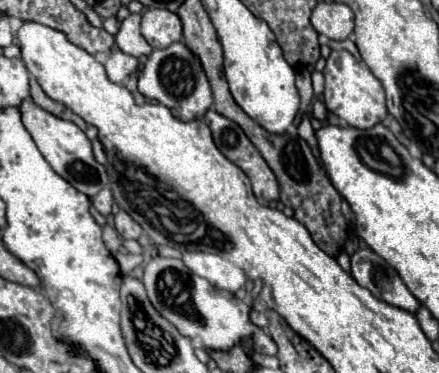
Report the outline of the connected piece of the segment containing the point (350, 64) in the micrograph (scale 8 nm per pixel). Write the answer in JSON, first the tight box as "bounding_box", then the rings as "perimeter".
{"bounding_box":[323,50,387,128],"perimeter":[[[331,50],[323,76],[325,76],[325,92],[323,92],[325,106],[335,116],[345,120],[349,126],[373,128],[373,124],[385,120],[387,108],[381,82],[371,74],[371,70],[365,64],[357,62],[347,50]]]}

